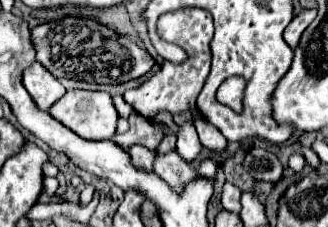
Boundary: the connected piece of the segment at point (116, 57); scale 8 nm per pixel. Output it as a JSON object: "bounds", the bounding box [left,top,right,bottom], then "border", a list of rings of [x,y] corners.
{"bounds":[32,16,154,84],"border":[[[66,16],[56,22],[38,24],[32,28],[32,44],[36,48],[36,60],[58,78],[114,84],[116,76],[116,84],[120,84],[142,76],[142,72],[154,66],[154,58],[144,48],[92,18]]]}

